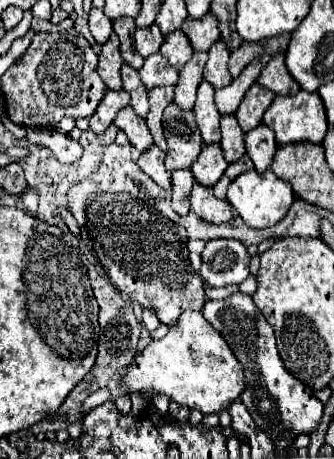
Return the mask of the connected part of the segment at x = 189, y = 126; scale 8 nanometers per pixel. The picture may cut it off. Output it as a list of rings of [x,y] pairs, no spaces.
[[[171,103],[163,111],[163,129],[169,145],[165,157],[167,171],[189,169],[201,153],[203,143],[193,111],[183,111],[181,107],[175,107],[175,103]]]

